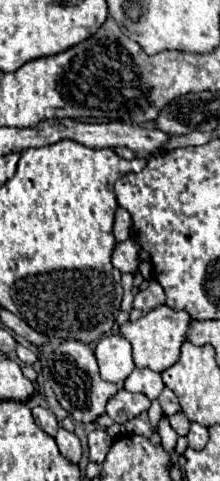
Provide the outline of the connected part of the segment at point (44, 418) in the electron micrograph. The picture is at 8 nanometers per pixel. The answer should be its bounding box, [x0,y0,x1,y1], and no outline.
[33,406,59,436]

